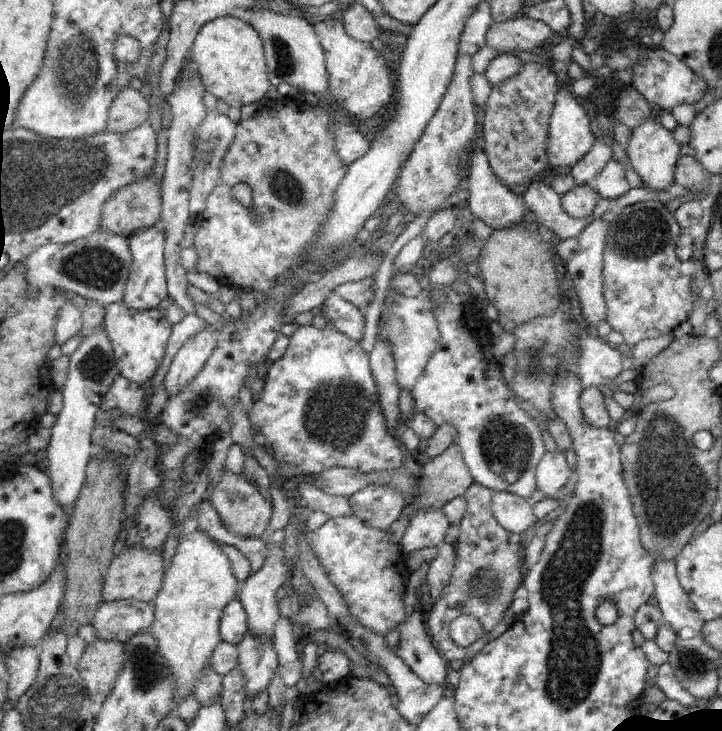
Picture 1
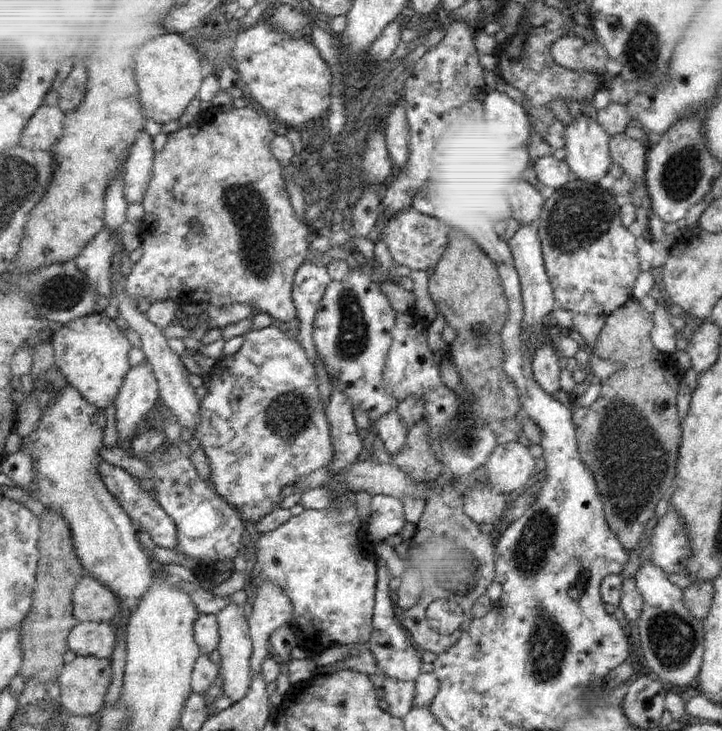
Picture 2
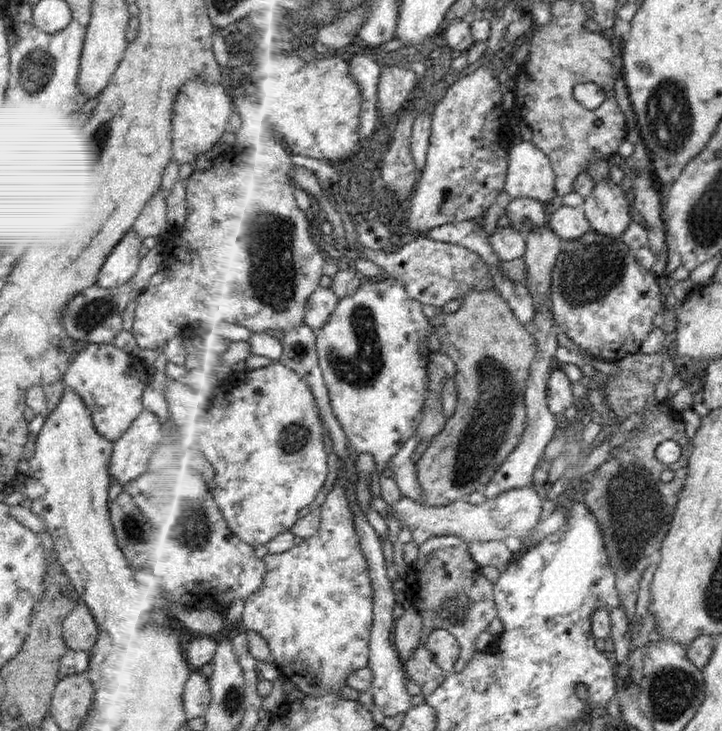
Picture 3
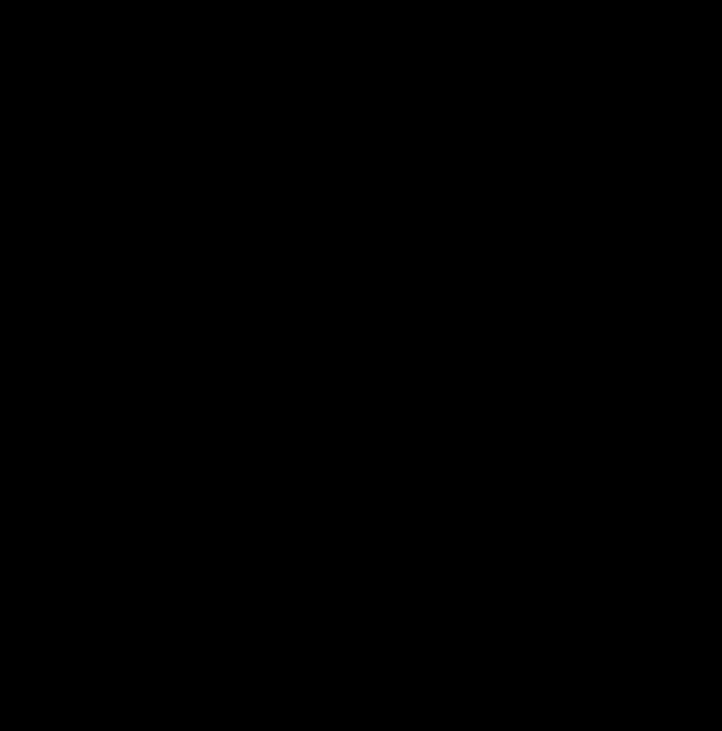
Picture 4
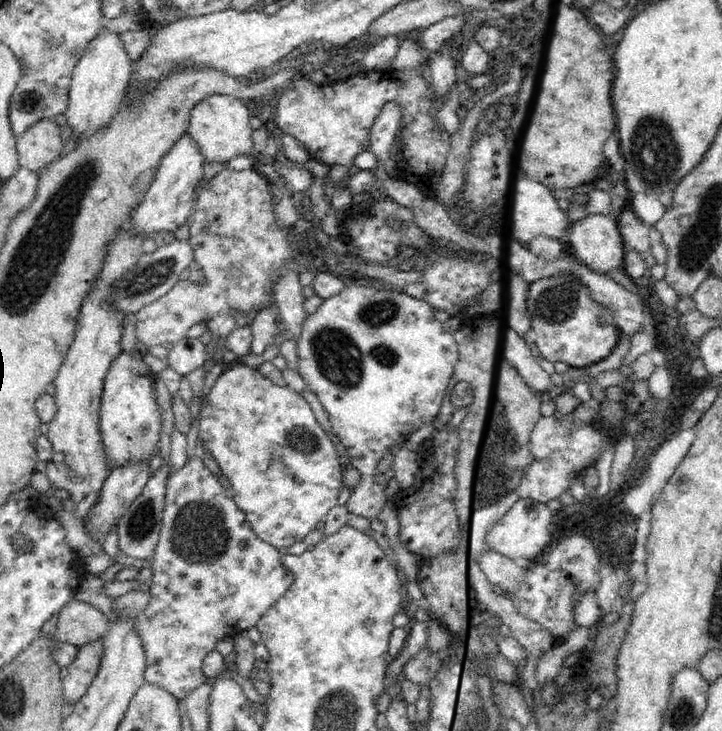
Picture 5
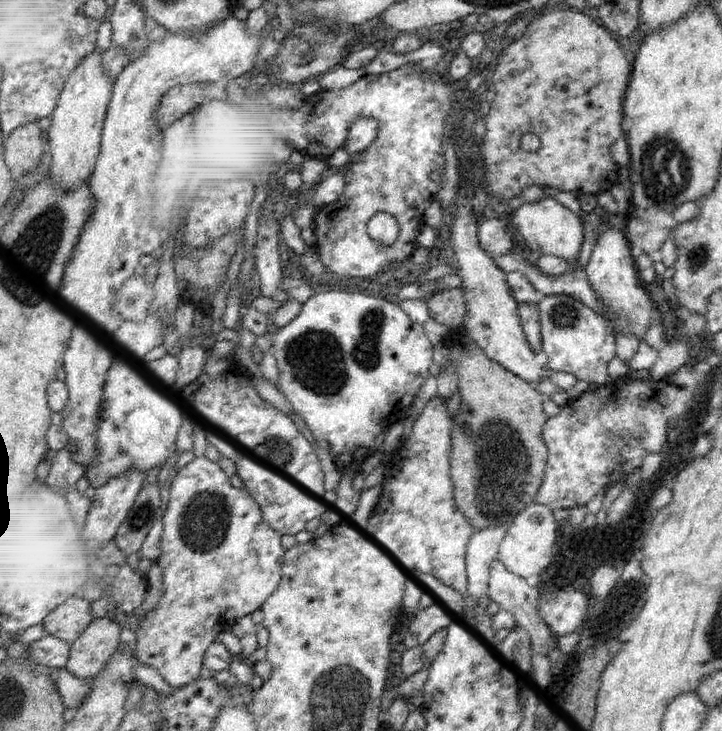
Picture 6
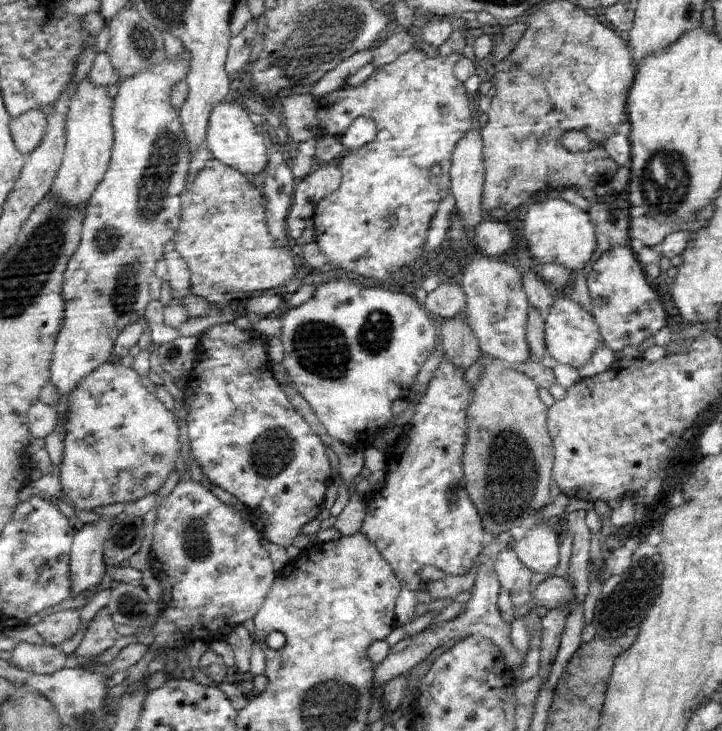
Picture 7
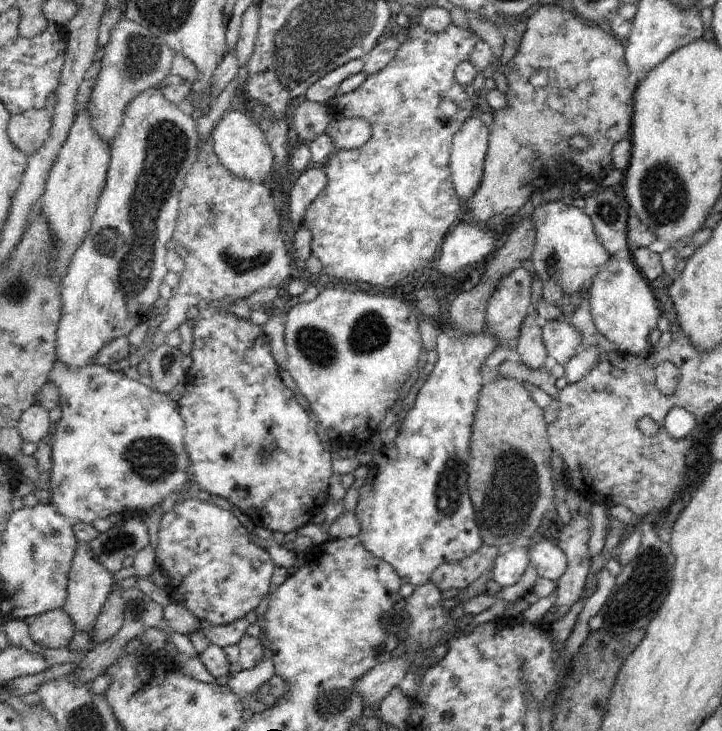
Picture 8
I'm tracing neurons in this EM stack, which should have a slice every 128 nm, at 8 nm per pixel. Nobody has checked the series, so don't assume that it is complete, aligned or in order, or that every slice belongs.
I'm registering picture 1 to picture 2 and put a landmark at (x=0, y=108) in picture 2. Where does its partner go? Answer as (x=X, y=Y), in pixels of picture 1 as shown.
(x=72, y=84)

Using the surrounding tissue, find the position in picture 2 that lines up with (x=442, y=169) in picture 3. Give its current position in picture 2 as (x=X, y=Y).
(x=421, y=137)

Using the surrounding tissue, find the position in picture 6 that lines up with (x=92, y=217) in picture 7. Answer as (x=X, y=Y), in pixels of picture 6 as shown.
(x=80, y=231)

